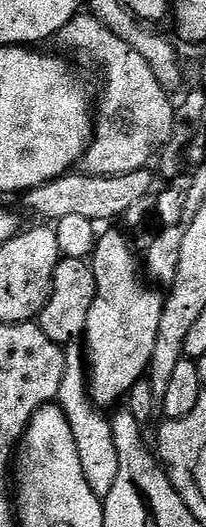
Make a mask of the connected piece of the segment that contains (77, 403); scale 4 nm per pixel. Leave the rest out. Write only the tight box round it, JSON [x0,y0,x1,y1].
[57,344,117,500]

